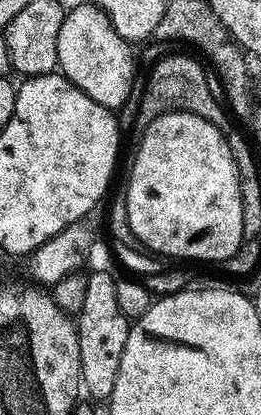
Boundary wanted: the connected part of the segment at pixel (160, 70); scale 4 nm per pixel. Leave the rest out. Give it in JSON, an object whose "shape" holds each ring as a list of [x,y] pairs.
{"shape":[[[181,53],[161,57],[154,63],[153,70],[150,71],[149,78],[145,81],[145,90],[141,93],[141,106],[137,109],[138,130],[144,131],[155,118],[166,111],[194,113],[210,121],[216,129],[228,130],[229,121],[231,122],[230,114],[219,98],[211,95],[208,87],[209,73],[206,66],[202,65],[195,58],[184,57]]]}

